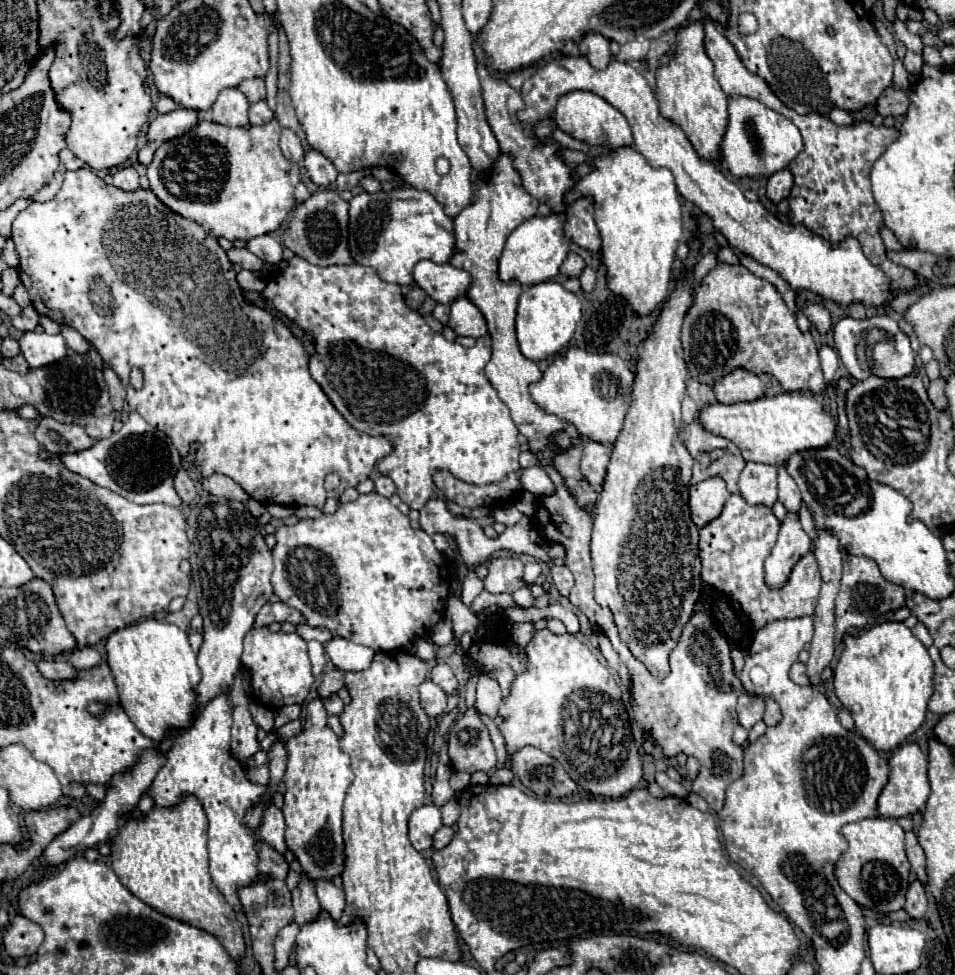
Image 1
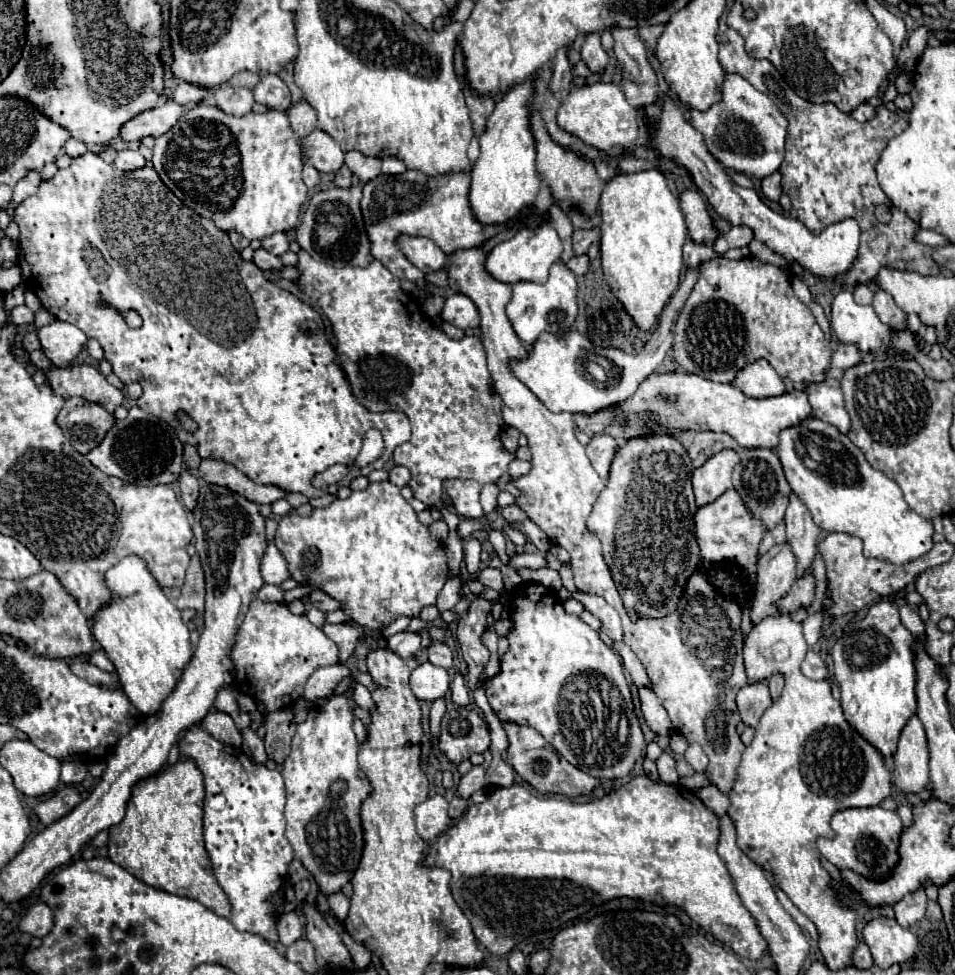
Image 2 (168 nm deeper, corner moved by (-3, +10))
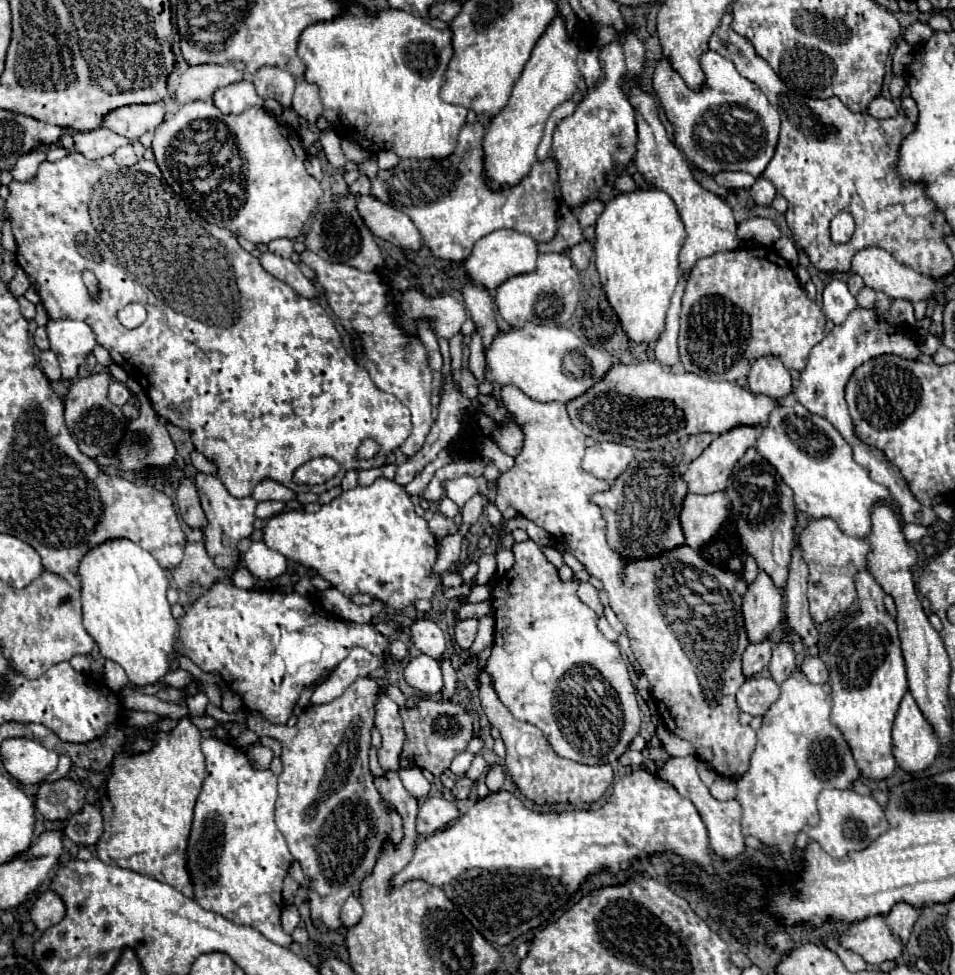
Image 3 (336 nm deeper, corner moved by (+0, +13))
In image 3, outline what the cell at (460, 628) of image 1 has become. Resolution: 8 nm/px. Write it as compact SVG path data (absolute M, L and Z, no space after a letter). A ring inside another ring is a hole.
M422 698L414 708L400 708L400 718L404 720L404 732L406 732L400 758L410 760L414 766L434 776L446 772L450 768L452 758L464 752L474 736L472 718L468 716L468 712L450 700Z

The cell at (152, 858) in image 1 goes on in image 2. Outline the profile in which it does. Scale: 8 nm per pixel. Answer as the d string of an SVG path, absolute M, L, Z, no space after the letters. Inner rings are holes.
M179 761L155 777L139 781L125 819L109 829L109 857L143 883L201 901L219 917L231 917L231 903L213 877L203 841L203 775L193 761Z

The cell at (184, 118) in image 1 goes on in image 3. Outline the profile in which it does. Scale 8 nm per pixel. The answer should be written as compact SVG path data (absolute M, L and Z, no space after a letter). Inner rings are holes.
M160 102L120 106L104 116L102 126L120 136L138 140L146 130L154 130L164 120L164 114L166 112Z

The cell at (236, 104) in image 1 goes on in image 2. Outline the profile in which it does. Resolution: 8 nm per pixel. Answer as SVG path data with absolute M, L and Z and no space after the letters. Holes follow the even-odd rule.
M221 85L215 89L215 105L229 113L229 115L235 115L235 117L241 117L241 115L247 115L253 107L253 93L251 89L245 89L245 87L231 87L231 85Z

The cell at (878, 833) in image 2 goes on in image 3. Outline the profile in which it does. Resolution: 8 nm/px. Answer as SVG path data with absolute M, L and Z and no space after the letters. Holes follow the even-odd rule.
M822 790L818 794L818 812L820 822L816 826L804 826L804 832L832 858L844 858L850 850L862 850L888 830L884 808L872 796L860 796L854 790Z

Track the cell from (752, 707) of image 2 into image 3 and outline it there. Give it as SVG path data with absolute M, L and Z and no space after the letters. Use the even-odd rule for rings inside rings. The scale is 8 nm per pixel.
M754 676L748 678L738 690L738 708L752 716L764 716L768 708L778 700L780 686L772 678Z

